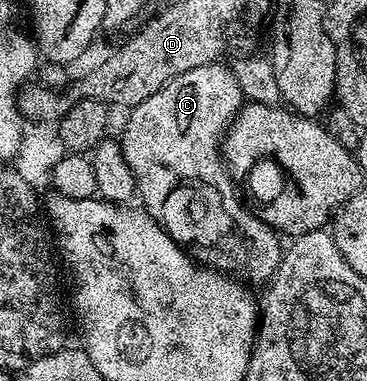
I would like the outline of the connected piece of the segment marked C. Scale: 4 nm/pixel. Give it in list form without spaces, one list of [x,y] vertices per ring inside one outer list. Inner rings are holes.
[[[217,61],[210,65],[198,65],[198,69],[190,69],[190,73],[174,77],[174,81],[162,85],[154,97],[146,97],[146,101],[127,112],[128,124],[119,141],[126,161],[136,175],[137,184],[148,183],[144,175],[148,175],[148,167],[152,167],[156,159],[168,159],[168,171],[176,167],[176,175],[204,175],[204,179],[216,179],[216,175],[220,175],[226,166],[222,158],[222,136],[246,102],[238,77],[234,77],[231,66],[224,64],[223,67],[222,64]]]

